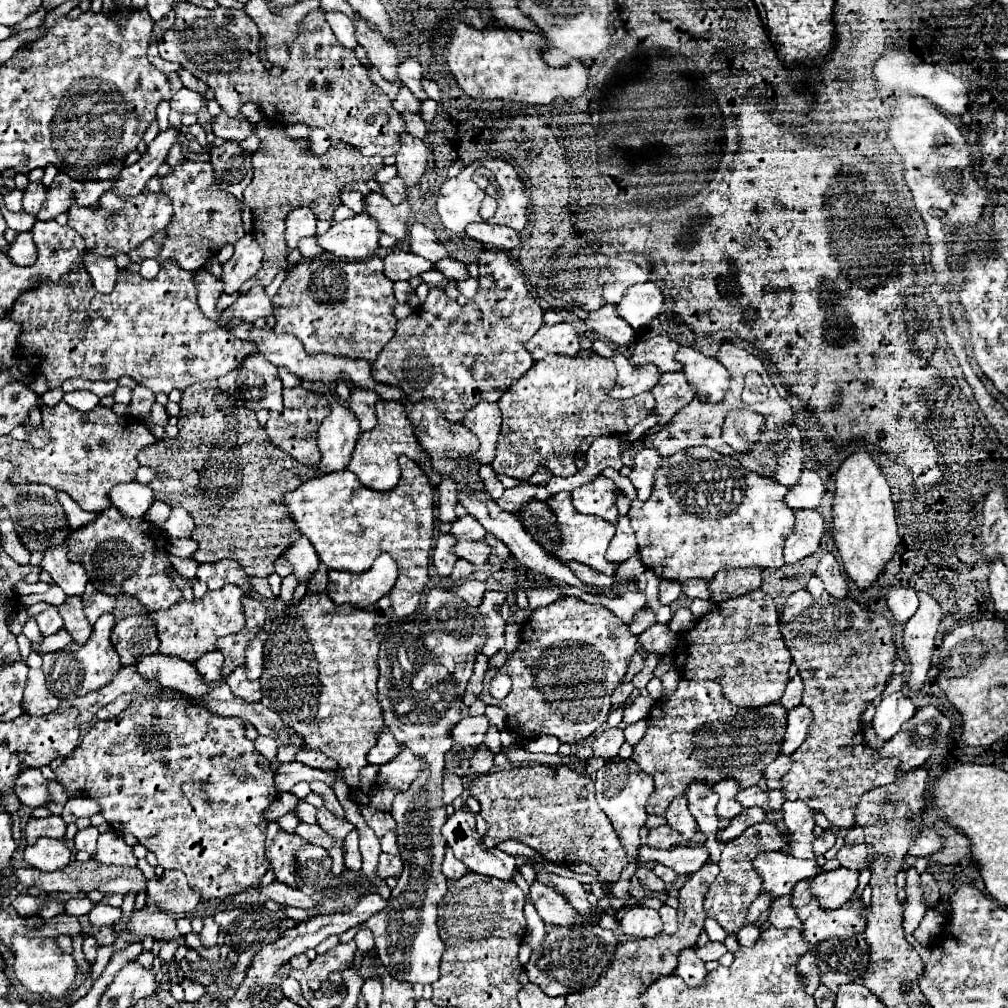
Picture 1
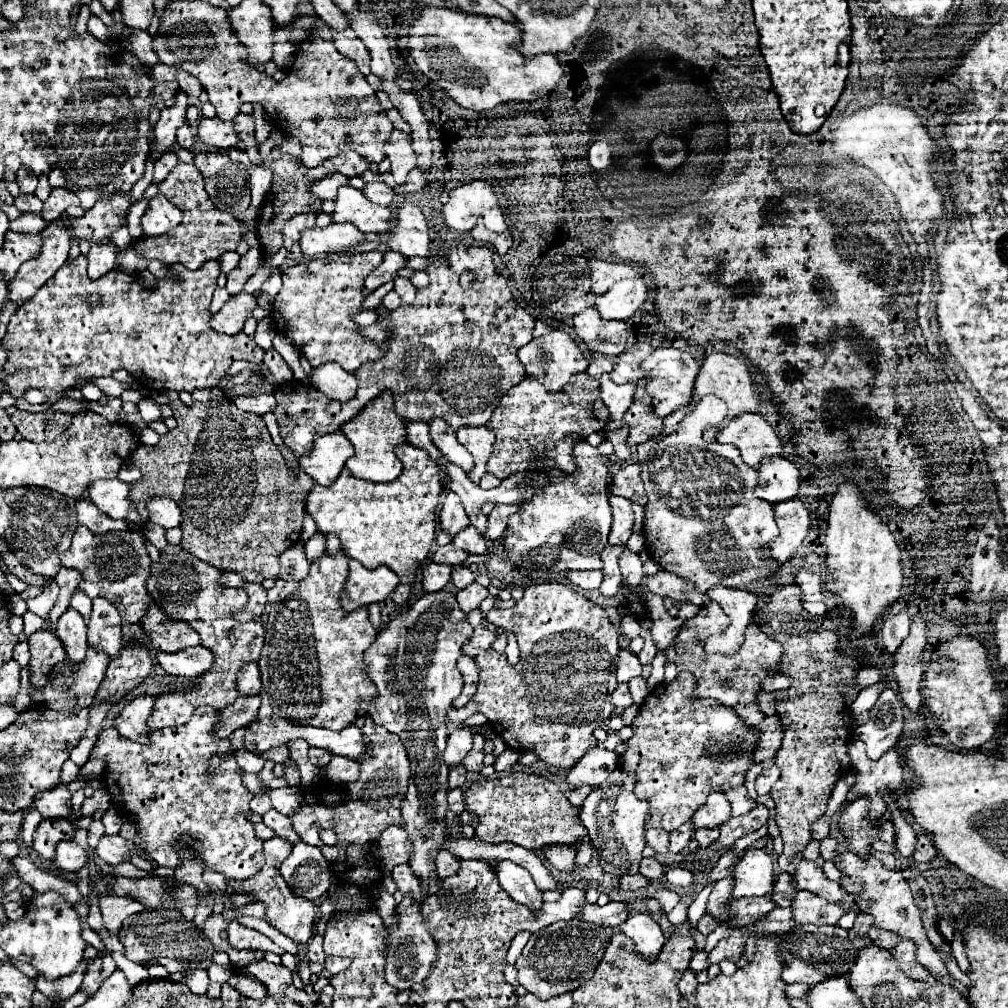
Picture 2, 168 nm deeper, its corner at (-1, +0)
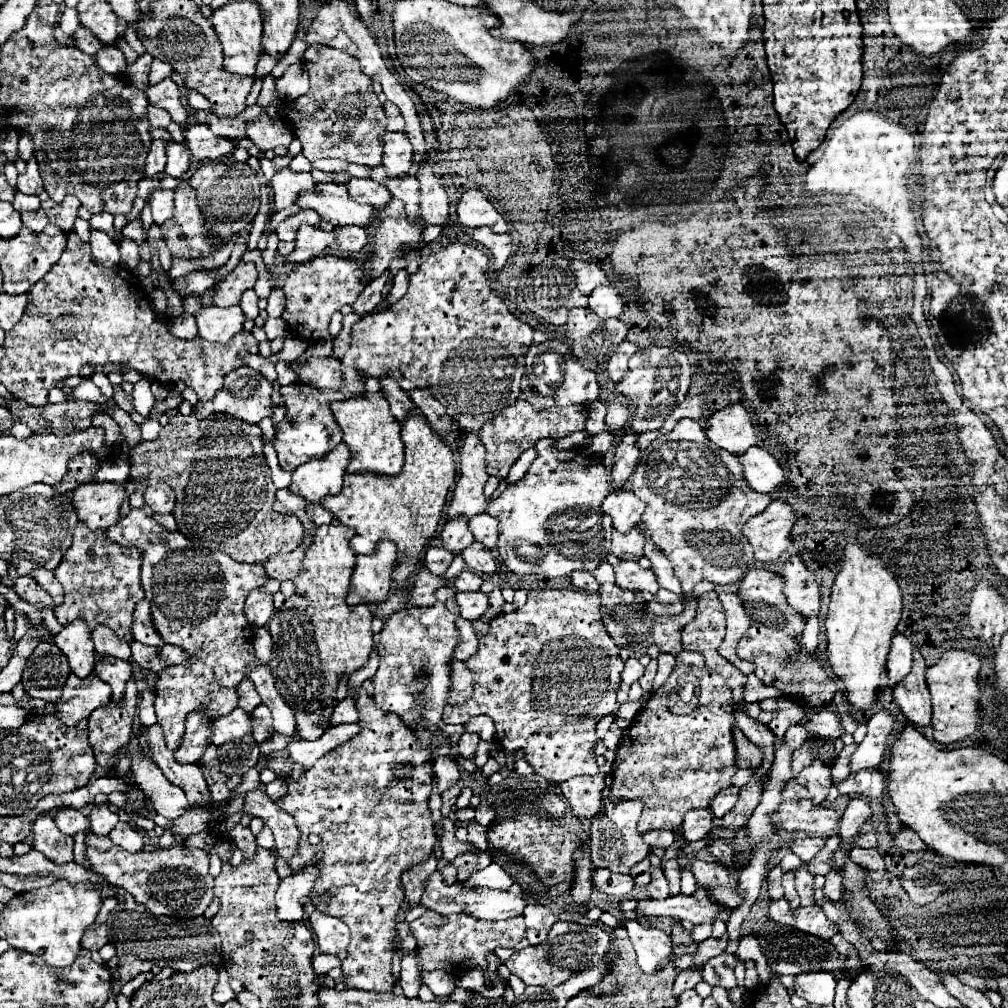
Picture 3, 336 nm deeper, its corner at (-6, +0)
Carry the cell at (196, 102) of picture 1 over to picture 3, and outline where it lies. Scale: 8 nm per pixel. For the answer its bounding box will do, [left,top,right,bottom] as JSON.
[145,140,167,178]

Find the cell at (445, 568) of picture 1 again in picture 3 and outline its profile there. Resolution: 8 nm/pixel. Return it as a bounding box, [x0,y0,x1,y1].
[409,568,447,606]

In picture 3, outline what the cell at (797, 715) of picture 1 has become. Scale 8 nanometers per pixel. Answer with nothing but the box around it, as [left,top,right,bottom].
[733,724,761,770]

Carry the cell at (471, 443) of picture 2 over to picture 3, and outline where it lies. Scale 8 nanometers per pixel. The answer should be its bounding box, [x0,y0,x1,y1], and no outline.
[447,434,489,518]

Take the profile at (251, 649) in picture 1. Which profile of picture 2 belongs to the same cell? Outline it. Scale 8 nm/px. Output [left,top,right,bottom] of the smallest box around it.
[238,662,262,696]

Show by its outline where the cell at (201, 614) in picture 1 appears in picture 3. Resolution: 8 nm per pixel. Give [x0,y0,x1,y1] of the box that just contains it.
[131,600,163,646]

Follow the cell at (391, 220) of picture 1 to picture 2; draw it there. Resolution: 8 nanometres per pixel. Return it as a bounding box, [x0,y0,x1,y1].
[334,186,394,232]

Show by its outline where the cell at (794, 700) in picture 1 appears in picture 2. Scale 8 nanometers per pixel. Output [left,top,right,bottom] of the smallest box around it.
[758,690,778,716]

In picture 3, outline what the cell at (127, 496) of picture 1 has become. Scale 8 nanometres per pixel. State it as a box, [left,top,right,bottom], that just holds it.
[71,482,127,530]

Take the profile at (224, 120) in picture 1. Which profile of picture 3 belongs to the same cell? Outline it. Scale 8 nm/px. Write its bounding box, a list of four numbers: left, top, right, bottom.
[183,124,233,160]

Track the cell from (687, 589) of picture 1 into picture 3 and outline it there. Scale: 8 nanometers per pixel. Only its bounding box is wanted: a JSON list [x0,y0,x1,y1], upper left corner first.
[615,562,659,594]

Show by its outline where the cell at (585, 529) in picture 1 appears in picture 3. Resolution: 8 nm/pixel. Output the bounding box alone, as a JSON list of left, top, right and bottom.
[485,440,611,578]

